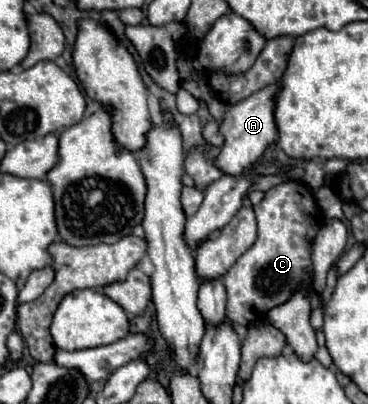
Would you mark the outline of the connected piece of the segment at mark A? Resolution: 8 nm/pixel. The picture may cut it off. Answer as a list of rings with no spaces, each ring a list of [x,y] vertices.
[[[274,84],[230,106],[226,116],[220,120],[220,134],[224,136],[224,146],[220,154],[214,158],[214,166],[218,170],[222,170],[228,176],[238,176],[246,172],[252,164],[258,162],[264,150],[276,140],[276,122],[274,122],[274,94],[276,92],[278,92],[278,86]]]

